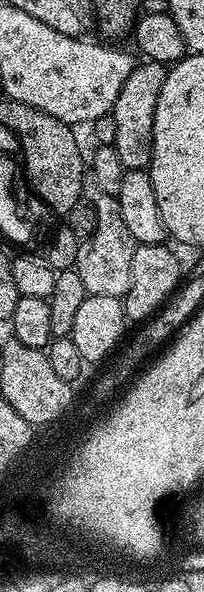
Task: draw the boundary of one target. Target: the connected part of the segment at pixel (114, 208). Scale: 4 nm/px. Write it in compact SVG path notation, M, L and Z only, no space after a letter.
M96 195L95 200L95 229L91 237L79 245L79 253L75 255L73 271L81 274L81 282L85 282L88 296L117 296L124 297L129 290L129 282L133 282L133 254L135 239L125 227L121 219L119 201L116 197Z

